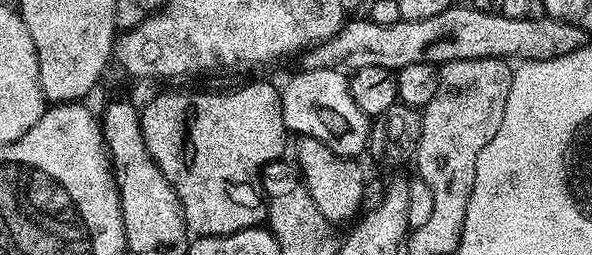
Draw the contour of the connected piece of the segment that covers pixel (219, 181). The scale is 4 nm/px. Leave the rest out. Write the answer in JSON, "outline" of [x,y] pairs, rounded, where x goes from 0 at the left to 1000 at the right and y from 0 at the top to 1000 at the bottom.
{"outline":[[[436,314],[431,329],[416,329],[410,345],[395,345],[390,361],[274,361],[262,392],[238,427],[240,537],[253,592],[253,616],[267,639],[267,659],[284,698],[284,714],[297,745],[301,784],[307,800],[307,843],[314,851],[316,898],[329,929],[338,925],[383,925],[399,918],[414,894],[434,894],[449,863],[449,792],[439,749],[439,694],[443,659],[461,627],[478,624],[483,580],[483,482],[476,459],[476,365],[468,341],[461,345],[449,314]]]}

